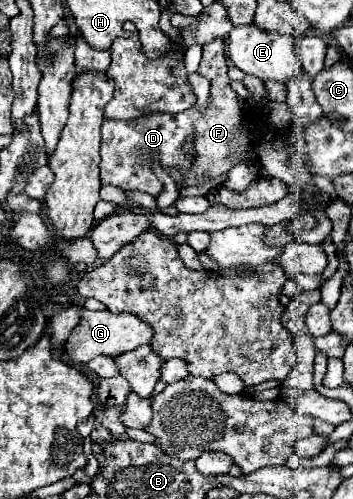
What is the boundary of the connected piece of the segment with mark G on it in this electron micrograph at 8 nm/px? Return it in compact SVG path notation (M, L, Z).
M82 310L80 324L72 330L70 338L66 340L66 350L68 350L72 360L86 364L92 358L102 356L102 354L116 356L116 354L122 354L122 352L130 352L130 350L134 350L142 344L150 344L152 336L154 336L152 326L148 322L140 320L138 316L130 314L130 312L114 314L114 312L108 312L108 310L102 310L102 312Z

